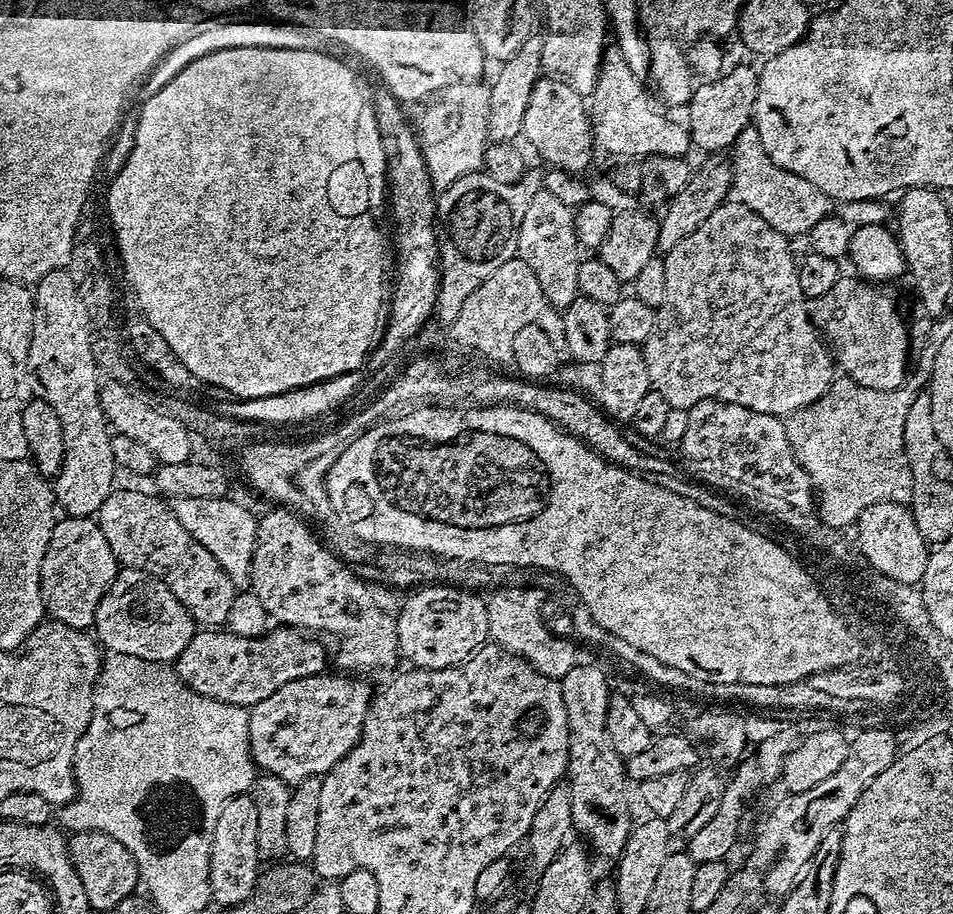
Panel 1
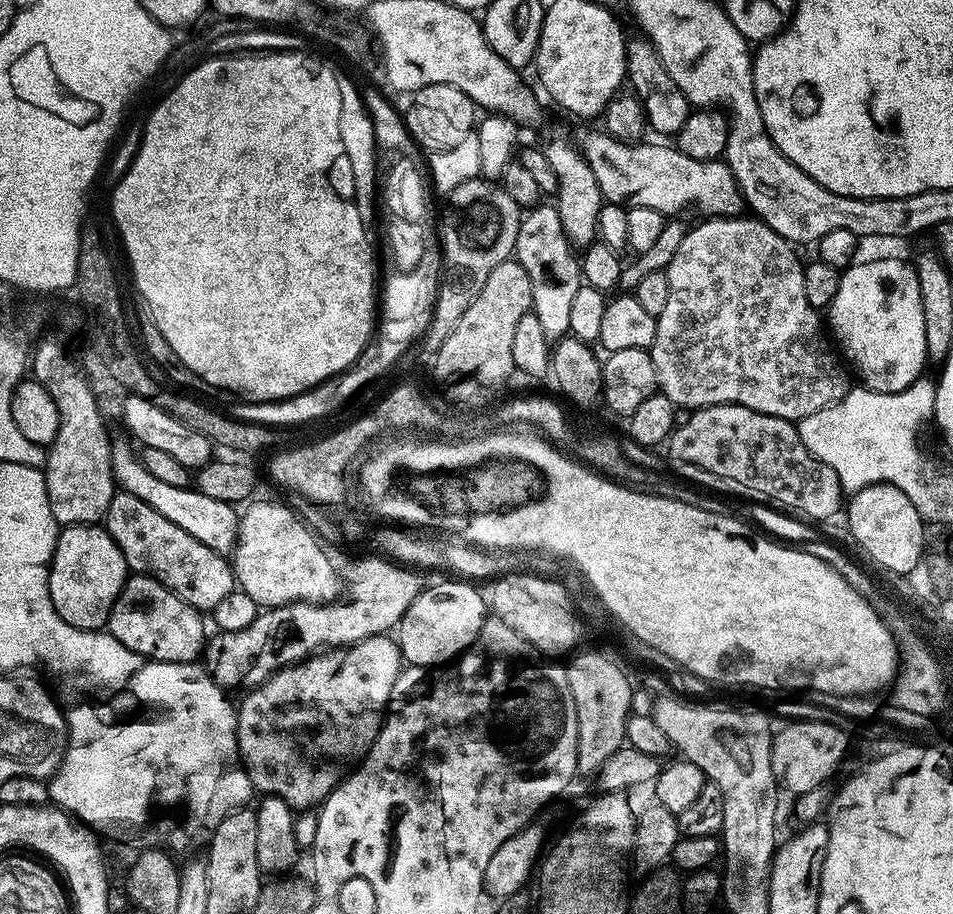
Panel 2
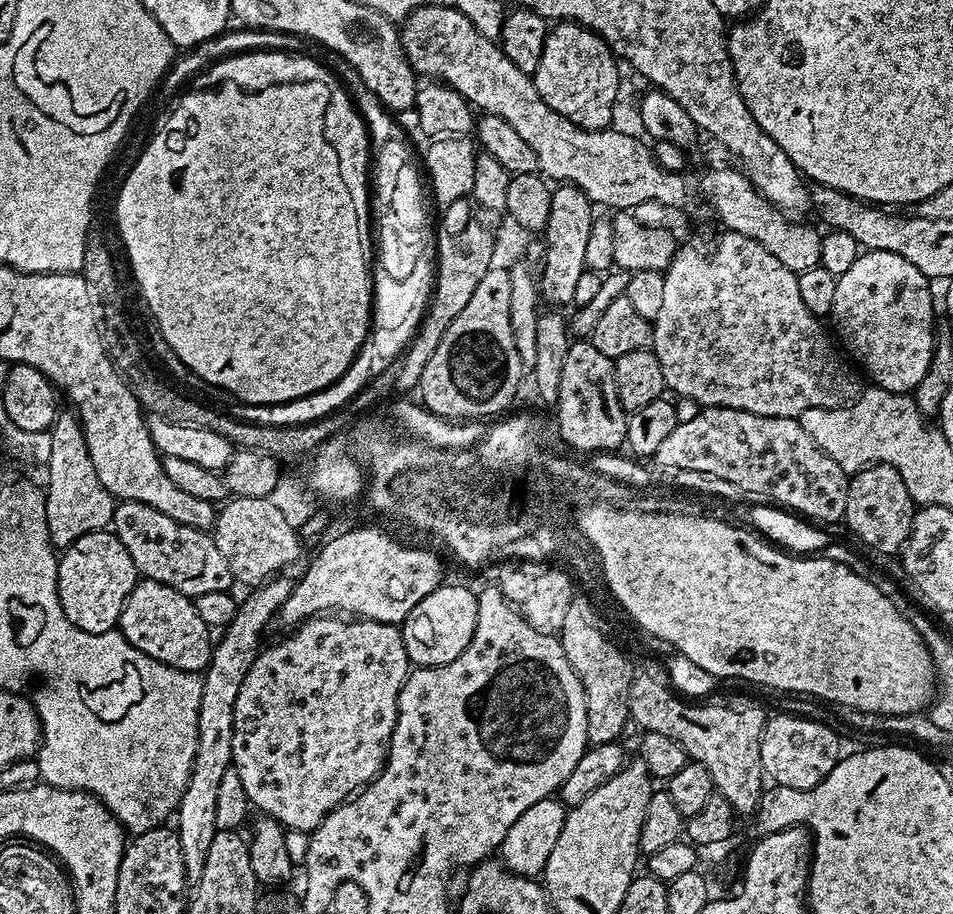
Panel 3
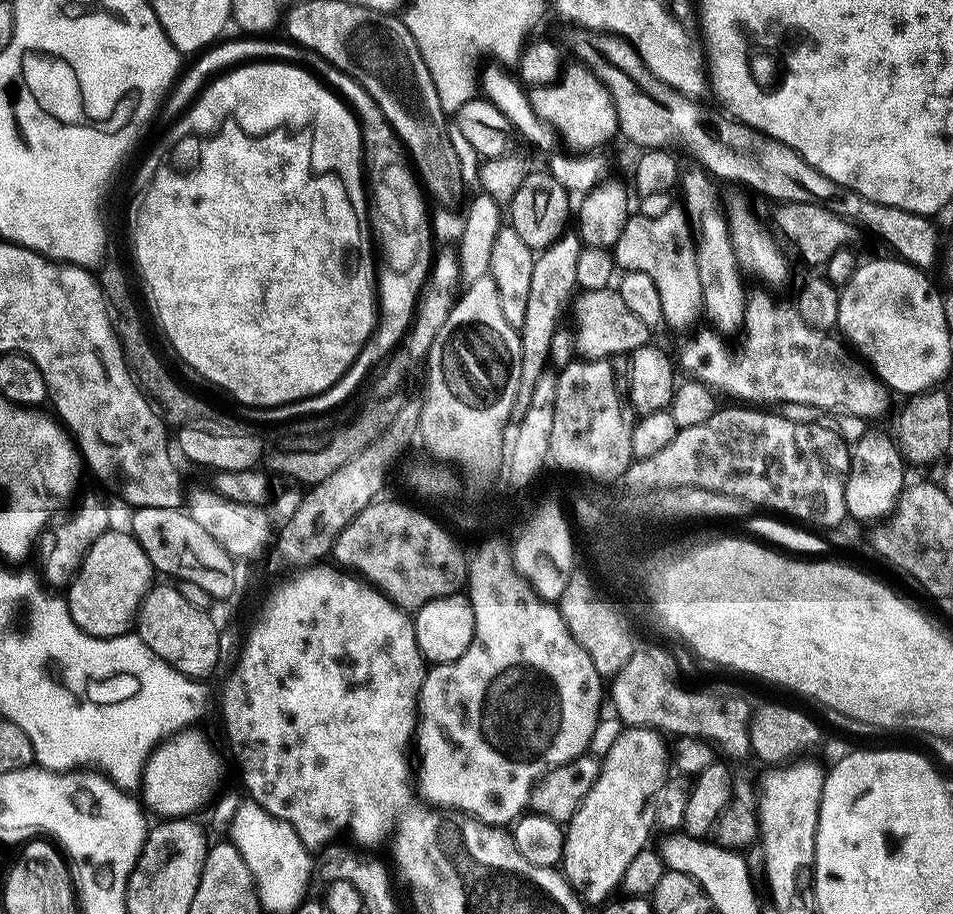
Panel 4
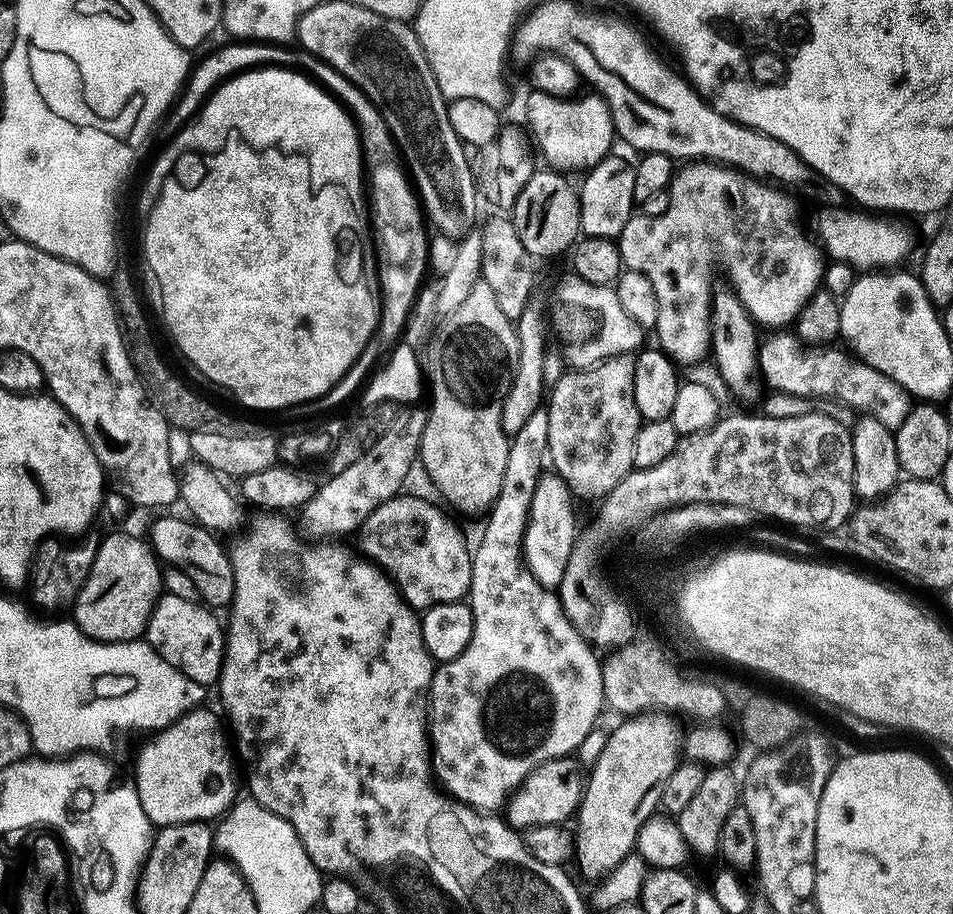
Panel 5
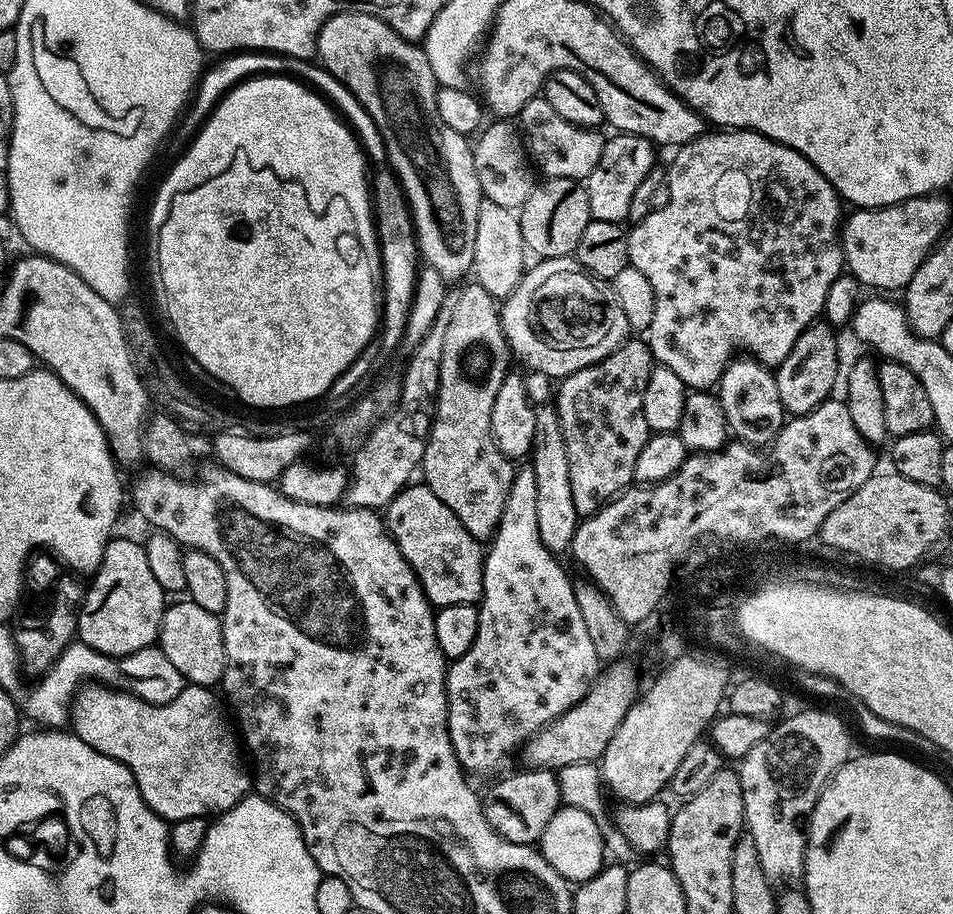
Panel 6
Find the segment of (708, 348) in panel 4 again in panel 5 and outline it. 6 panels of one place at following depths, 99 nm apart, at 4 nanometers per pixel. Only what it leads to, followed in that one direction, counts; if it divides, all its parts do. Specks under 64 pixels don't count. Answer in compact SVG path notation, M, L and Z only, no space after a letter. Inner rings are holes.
M788 334L773 335L776 337L766 341L765 344L763 341L758 348L758 366L767 387L769 384L770 387L777 388L778 391L785 392L788 396L837 396L842 403L849 404L852 408L860 408L856 410L861 413L870 413L874 418L878 418L878 422L882 422L882 426L893 430L902 426L902 422L906 422L906 418L913 410L914 400L902 385L892 380L892 377L874 370L874 366L865 364L863 360L847 351L839 352L836 346L826 346L820 351L808 351L795 335L784 335Z

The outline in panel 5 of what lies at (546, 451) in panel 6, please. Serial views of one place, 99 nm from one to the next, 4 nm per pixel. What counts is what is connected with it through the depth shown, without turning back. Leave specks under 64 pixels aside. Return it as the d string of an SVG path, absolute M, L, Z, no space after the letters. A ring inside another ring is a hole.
M555 470L541 472L534 490L534 502L530 506L528 529L524 532L524 556L534 576L551 588L562 582L568 559L576 547L578 527L572 504L574 497L563 478Z

